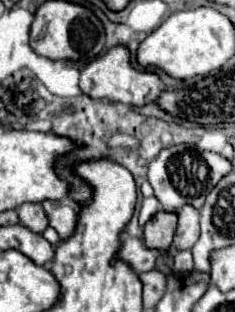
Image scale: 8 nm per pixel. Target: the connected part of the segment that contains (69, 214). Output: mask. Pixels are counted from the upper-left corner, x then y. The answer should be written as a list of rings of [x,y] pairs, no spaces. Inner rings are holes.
[[[43,201],[43,209],[49,217],[49,225],[59,233],[61,241],[69,239],[77,227],[79,213],[71,205],[57,203],[57,201]]]

